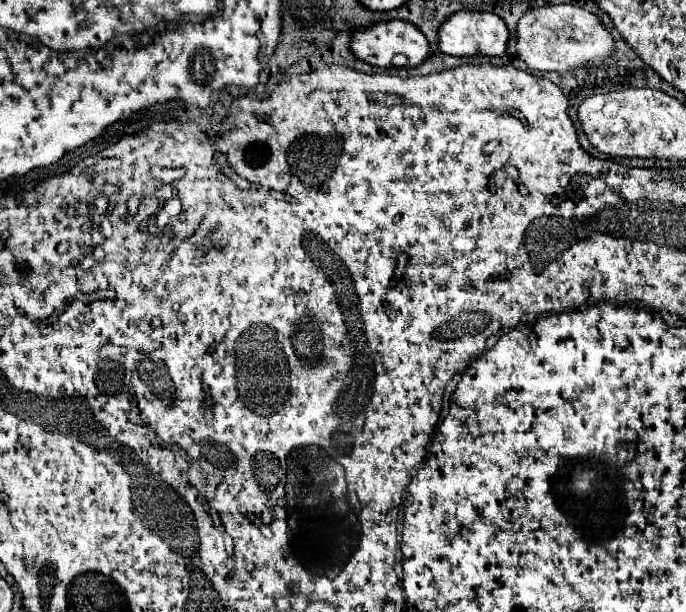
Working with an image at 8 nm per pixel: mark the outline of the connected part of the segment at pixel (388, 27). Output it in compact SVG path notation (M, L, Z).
M387 21L387 23L375 23L369 29L357 31L353 35L353 43L351 43L351 51L365 63L375 65L375 67L393 67L393 57L399 53L405 53L409 57L409 67L417 67L421 65L429 55L429 41L427 37L413 25L407 21Z

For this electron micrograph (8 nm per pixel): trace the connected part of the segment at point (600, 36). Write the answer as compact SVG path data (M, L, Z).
M575 5L535 7L519 19L517 33L519 59L525 61L527 67L537 73L567 73L585 65L601 65L615 53L615 39L611 33L607 33L603 21L597 15L583 11Z

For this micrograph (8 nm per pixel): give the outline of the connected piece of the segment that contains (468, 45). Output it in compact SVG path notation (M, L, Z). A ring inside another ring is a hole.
M459 11L439 27L439 49L447 55L471 57L477 51L485 57L503 57L507 55L507 43L509 43L509 29L505 21L493 13Z

